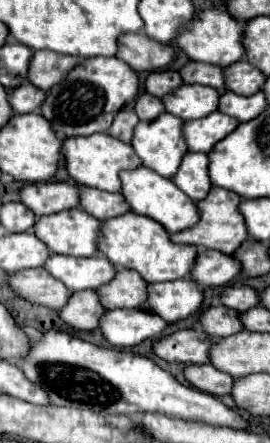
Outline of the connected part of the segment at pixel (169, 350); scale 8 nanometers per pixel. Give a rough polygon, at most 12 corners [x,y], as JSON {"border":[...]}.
{"border":[[176,330],[152,350],[166,362],[206,364],[210,336]]}

